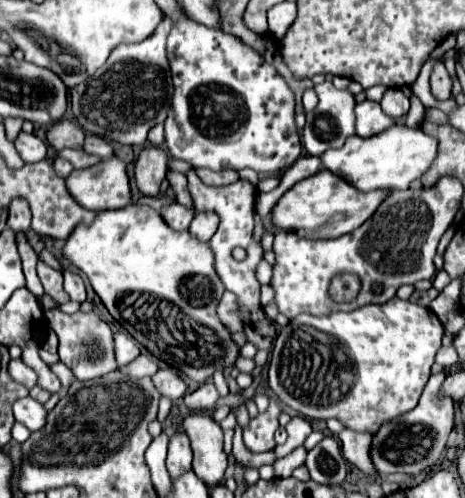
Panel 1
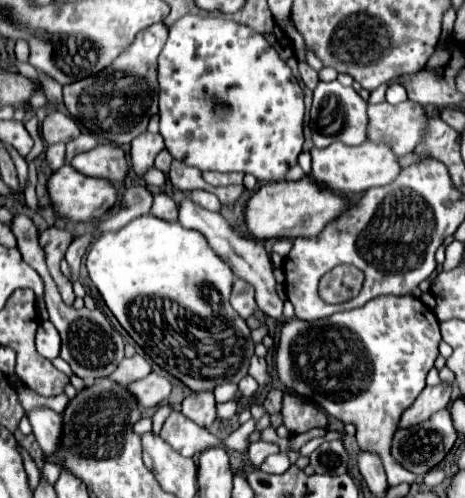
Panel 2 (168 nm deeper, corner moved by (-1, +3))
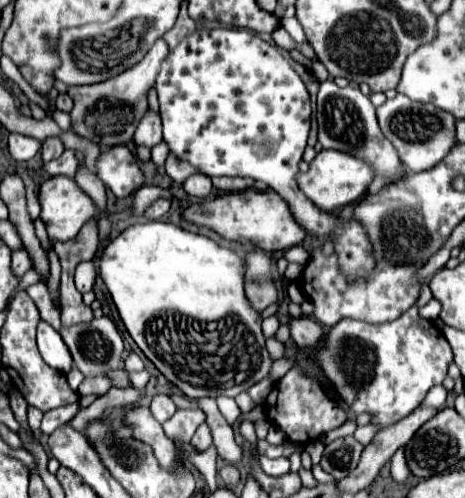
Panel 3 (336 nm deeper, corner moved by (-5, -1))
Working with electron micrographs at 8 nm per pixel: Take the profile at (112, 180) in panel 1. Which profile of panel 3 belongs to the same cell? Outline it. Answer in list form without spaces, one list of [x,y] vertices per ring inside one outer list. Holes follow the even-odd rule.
[[[68,176],[48,178],[38,190],[38,200],[40,200],[40,206],[42,206],[40,218],[46,224],[50,240],[62,240],[64,242],[64,240],[74,238],[78,234],[78,230],[90,218],[96,216],[96,204],[92,202],[92,198],[76,184],[74,178],[68,178]]]

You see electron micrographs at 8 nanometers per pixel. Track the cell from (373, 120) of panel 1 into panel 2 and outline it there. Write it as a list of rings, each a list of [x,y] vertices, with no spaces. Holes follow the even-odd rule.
[[[404,100],[396,106],[382,102],[368,106],[368,138],[378,140],[390,140],[390,148],[394,148],[394,154],[404,156],[408,152],[414,152],[414,148],[422,142],[422,132],[426,132],[426,110],[412,100]]]

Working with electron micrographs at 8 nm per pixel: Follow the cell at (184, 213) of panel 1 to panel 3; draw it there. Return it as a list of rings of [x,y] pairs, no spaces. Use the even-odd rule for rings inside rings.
[[[162,198],[162,200],[156,200],[148,210],[146,210],[146,218],[148,220],[160,220],[168,214],[170,210],[170,200],[168,198]]]

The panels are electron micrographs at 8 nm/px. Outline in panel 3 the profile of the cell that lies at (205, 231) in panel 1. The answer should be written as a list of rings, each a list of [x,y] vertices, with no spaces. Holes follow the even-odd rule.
[[[196,174],[196,176],[190,176],[190,180],[186,180],[184,190],[186,190],[186,194],[190,194],[190,196],[206,198],[206,196],[212,192],[212,182],[210,182],[210,178],[204,176],[204,174]]]

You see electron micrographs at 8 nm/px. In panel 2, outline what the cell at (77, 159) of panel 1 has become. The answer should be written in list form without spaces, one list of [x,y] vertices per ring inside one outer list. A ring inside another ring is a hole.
[[[100,144],[88,152],[82,152],[82,154],[74,156],[74,160],[70,164],[86,176],[106,178],[112,184],[122,182],[128,174],[124,150],[118,146],[112,146],[112,144]]]

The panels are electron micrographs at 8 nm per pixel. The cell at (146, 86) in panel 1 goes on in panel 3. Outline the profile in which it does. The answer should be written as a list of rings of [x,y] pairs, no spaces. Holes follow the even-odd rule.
[[[158,38],[154,42],[154,46],[148,50],[148,54],[138,64],[124,70],[122,74],[118,74],[114,78],[108,78],[104,82],[98,82],[98,84],[90,84],[90,86],[70,86],[68,94],[74,100],[74,108],[70,112],[72,128],[80,136],[96,142],[98,134],[94,132],[92,126],[86,124],[86,116],[102,100],[102,146],[118,146],[118,144],[130,142],[138,124],[140,124],[140,120],[148,112],[148,90],[154,88],[154,80],[156,80],[156,74],[158,74],[158,64],[162,64],[162,60],[168,56],[168,52],[170,52],[168,44],[162,38]]]

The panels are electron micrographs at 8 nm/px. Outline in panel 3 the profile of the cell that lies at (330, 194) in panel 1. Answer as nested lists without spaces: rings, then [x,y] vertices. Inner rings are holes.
[[[248,188],[244,192],[234,192],[234,194],[224,194],[216,200],[204,202],[204,204],[192,204],[184,210],[184,216],[190,222],[196,222],[200,226],[212,228],[220,236],[240,242],[240,244],[250,244],[256,248],[262,248],[266,252],[276,252],[276,250],[286,250],[290,246],[300,244],[306,238],[306,230],[296,222],[288,202],[276,194],[274,190],[258,192],[254,188]]]

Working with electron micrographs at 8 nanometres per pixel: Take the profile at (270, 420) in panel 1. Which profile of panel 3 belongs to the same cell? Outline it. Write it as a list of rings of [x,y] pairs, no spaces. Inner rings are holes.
[[[260,456],[260,468],[270,474],[270,476],[282,476],[290,470],[290,460],[288,458],[266,458],[266,456]]]

